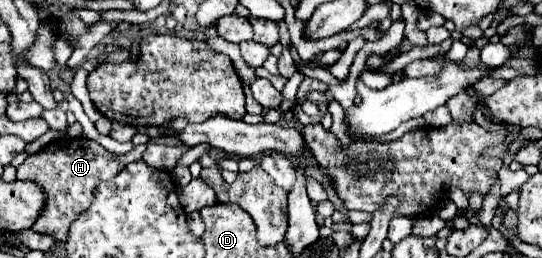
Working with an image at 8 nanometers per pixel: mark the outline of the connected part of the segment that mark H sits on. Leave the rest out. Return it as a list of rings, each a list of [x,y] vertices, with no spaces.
[[[64,136],[64,138],[48,144],[46,148],[42,148],[38,154],[28,156],[18,166],[16,178],[32,180],[32,182],[40,184],[46,192],[46,208],[40,214],[40,218],[36,220],[36,224],[32,226],[32,230],[36,230],[40,234],[52,234],[56,240],[66,242],[72,222],[80,216],[80,212],[84,212],[90,206],[96,186],[104,180],[114,178],[120,170],[124,170],[126,164],[140,160],[144,150],[146,150],[146,146],[134,146],[128,154],[118,156],[118,154],[104,150],[98,142],[92,142],[88,138]]]

